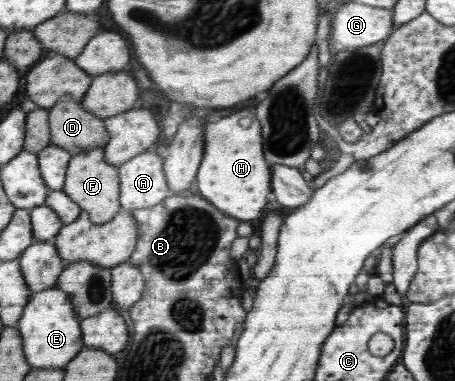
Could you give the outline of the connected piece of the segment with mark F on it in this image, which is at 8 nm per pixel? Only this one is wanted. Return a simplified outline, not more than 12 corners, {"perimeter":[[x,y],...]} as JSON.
{"perimeter":[[103,148],[74,155],[62,190],[94,224],[119,208]]}

